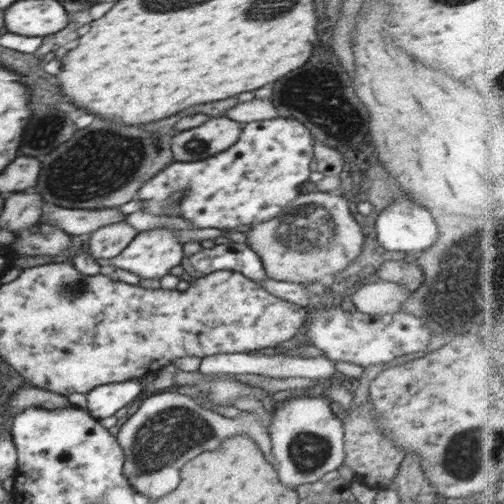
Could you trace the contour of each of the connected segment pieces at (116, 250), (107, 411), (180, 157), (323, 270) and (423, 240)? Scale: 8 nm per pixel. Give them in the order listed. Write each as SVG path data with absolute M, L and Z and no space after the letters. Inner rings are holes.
M125 221L103 226L92 232L89 253L97 259L114 258L134 240L138 233Z
M135 378L134 380L127 380L126 382L116 382L113 384L106 384L94 388L90 393L86 394L86 404L87 411L90 413L90 416L100 420L101 418L106 418L116 414L120 408L129 406L130 402L143 391L141 386L141 381L143 378Z
M212 118L198 128L184 130L172 138L174 158L180 162L198 162L228 150L241 136L243 126L228 118Z
M313 192L301 194L278 216L269 221L256 222L245 238L247 245L261 258L268 279L296 282L308 286L311 282L328 284L339 272L348 268L362 252L362 226L354 220L350 202L343 192Z
M410 197L390 203L378 215L375 224L377 240L383 248L386 248L386 250L412 252L414 256L419 255L424 249L433 245L438 236L436 221L433 216L430 216L430 211Z

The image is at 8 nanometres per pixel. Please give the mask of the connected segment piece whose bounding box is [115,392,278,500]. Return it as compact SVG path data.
M155 392L146 398L136 413L120 427L115 437L125 456L123 474L129 483L150 500L158 500L178 486L180 468L188 460L201 452L217 449L222 441L242 432L258 443L270 465L278 466L271 452L271 438L266 436L264 426L254 413L244 411L236 419L224 417L198 405L193 398L172 392Z

